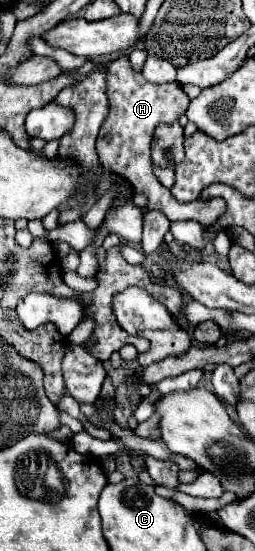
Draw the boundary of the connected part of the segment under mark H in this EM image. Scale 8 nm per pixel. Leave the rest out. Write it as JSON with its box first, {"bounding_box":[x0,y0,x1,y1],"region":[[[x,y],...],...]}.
{"bounding_box":[96,55,226,229],"region":[[[120,55],[118,59],[110,61],[106,65],[108,69],[108,103],[110,103],[110,113],[104,119],[100,127],[100,135],[96,141],[96,151],[100,157],[102,167],[112,169],[116,173],[122,173],[122,177],[134,187],[136,193],[142,193],[148,201],[146,209],[156,209],[162,211],[170,221],[198,221],[206,229],[214,227],[218,219],[226,211],[226,203],[222,197],[216,197],[214,201],[206,201],[202,197],[188,201],[188,203],[178,203],[178,199],[170,193],[168,187],[164,187],[158,177],[154,175],[154,167],[150,161],[150,141],[152,133],[158,125],[162,123],[176,123],[184,113],[190,103],[188,95],[182,91],[178,81],[170,83],[150,83],[142,77],[140,71],[134,71],[130,65],[128,55]]]}

